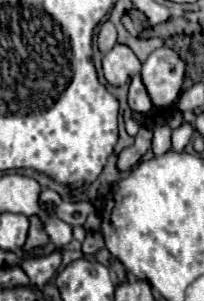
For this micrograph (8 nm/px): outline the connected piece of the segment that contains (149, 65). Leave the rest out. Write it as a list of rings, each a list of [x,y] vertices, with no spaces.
[[[160,47],[142,63],[142,83],[156,107],[172,105],[184,83],[184,61],[168,47]]]

